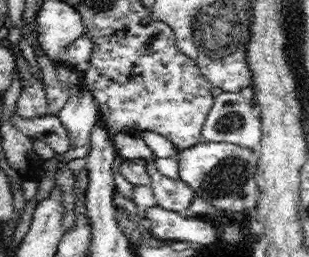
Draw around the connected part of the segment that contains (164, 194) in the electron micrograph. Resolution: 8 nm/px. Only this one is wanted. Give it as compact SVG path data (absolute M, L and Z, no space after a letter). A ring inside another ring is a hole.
M146 162L151 174L149 188L153 192L158 206L170 212L186 213L191 208L195 196L192 187L183 180L175 181L162 177L154 169L154 162Z

